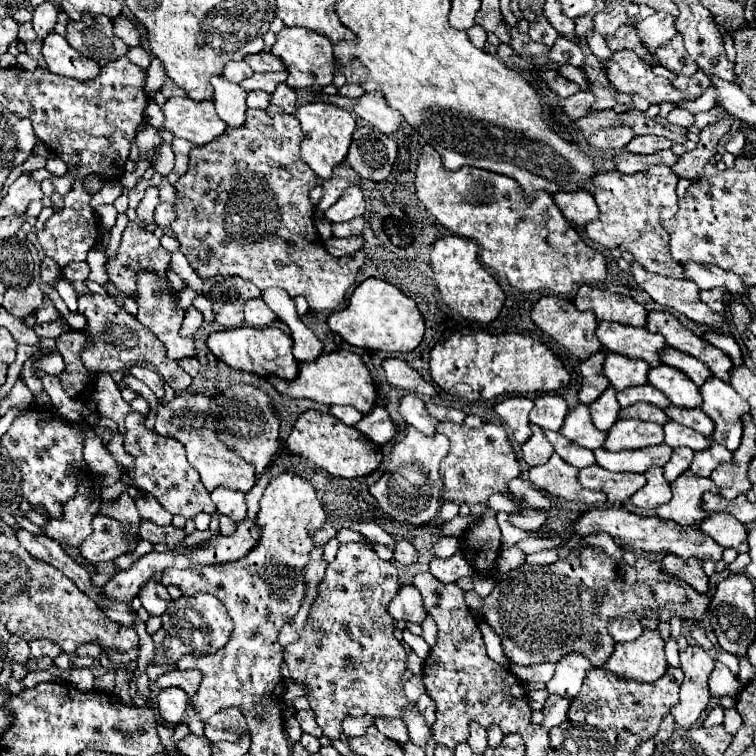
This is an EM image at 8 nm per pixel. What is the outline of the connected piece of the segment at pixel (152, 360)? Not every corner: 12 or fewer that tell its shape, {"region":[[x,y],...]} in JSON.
{"region":[[79,296],[87,370],[145,362],[175,392],[191,376],[111,296]]}

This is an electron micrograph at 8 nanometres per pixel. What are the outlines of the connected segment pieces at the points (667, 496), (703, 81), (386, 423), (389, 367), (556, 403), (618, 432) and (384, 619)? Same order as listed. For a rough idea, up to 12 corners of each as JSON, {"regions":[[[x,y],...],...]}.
{"regions":[[[663,468],[645,472],[647,484],[631,496],[639,508],[657,508],[671,500]],[[703,70],[693,76],[677,76],[675,88],[683,88],[691,100],[711,84]],[[375,406],[355,424],[373,444],[395,436],[385,408]],[[399,358],[383,360],[387,382],[421,396],[435,388]],[[557,394],[535,398],[529,420],[559,430],[569,408]],[[617,420],[603,448],[611,452],[663,442],[663,428]],[[363,544],[327,566],[291,676],[329,740],[351,708],[429,726],[403,692],[397,568]]]}

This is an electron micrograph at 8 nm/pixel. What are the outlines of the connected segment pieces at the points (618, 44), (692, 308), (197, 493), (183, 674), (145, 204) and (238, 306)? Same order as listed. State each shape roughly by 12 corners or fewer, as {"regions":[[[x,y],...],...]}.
{"regions":[[[621,26],[607,38],[613,52],[633,50],[647,64],[657,58],[643,48],[633,26]],[[633,262],[637,284],[661,306],[719,330],[723,316],[699,300],[691,280]],[[131,412],[125,450],[135,488],[171,514],[216,506],[183,444],[149,432]],[[173,670],[155,680],[157,688],[177,686],[193,696],[199,670]],[[155,186],[145,190],[137,206],[137,218],[145,224],[153,222],[153,212],[159,204]],[[211,276],[203,296],[225,328],[243,326],[243,306],[261,290],[239,276]]]}

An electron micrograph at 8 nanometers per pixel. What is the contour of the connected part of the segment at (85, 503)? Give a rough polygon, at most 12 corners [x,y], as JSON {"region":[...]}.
{"region":[[91,480],[65,504],[41,532],[79,548],[91,536],[99,490]]}

